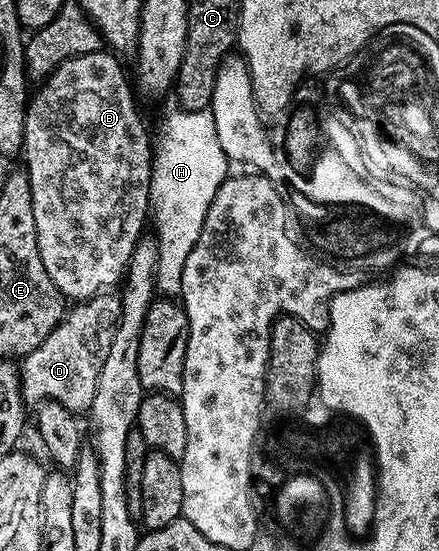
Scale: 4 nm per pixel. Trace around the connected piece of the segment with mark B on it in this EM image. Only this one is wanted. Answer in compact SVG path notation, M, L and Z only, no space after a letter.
M103 50L65 60L43 79L27 103L21 158L27 161L25 169L33 192L37 248L49 280L67 300L93 298L118 287L133 248L144 237L143 225L149 222L153 142L147 139L143 118L131 99L128 75L123 75L118 61L114 53Z

